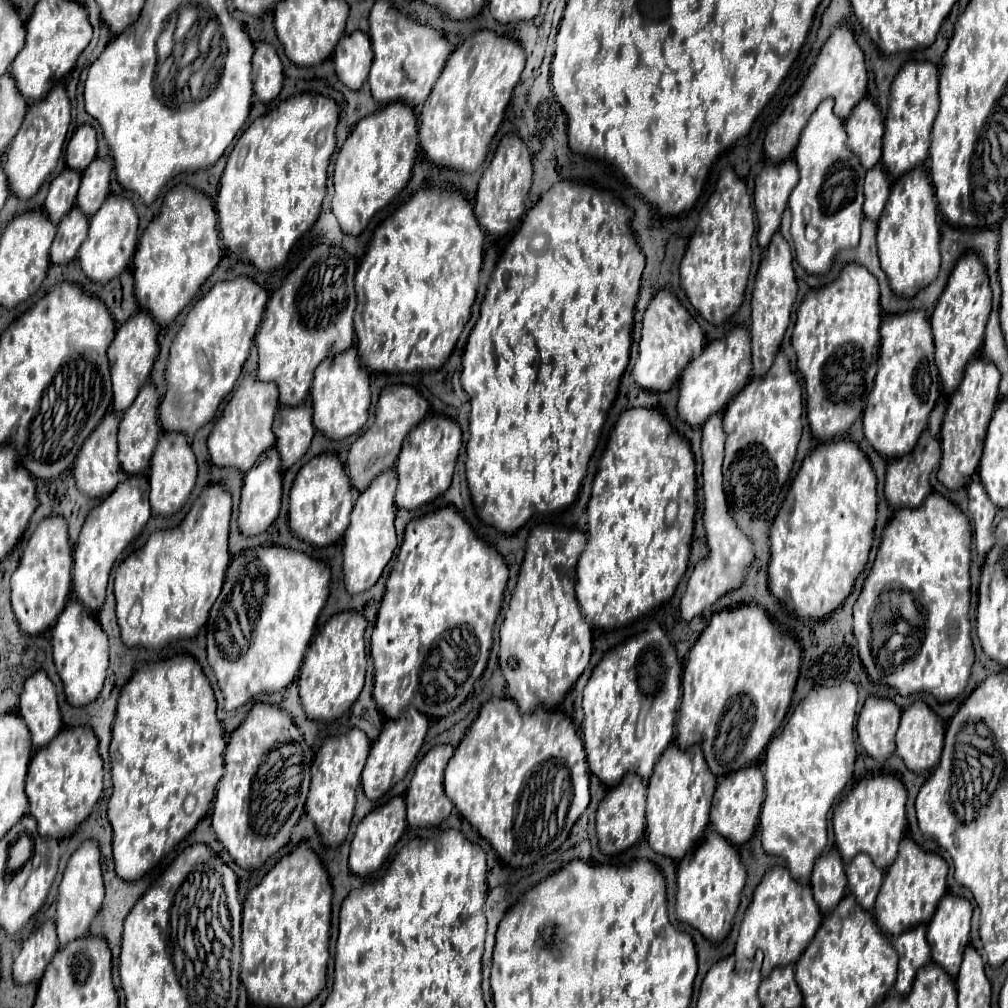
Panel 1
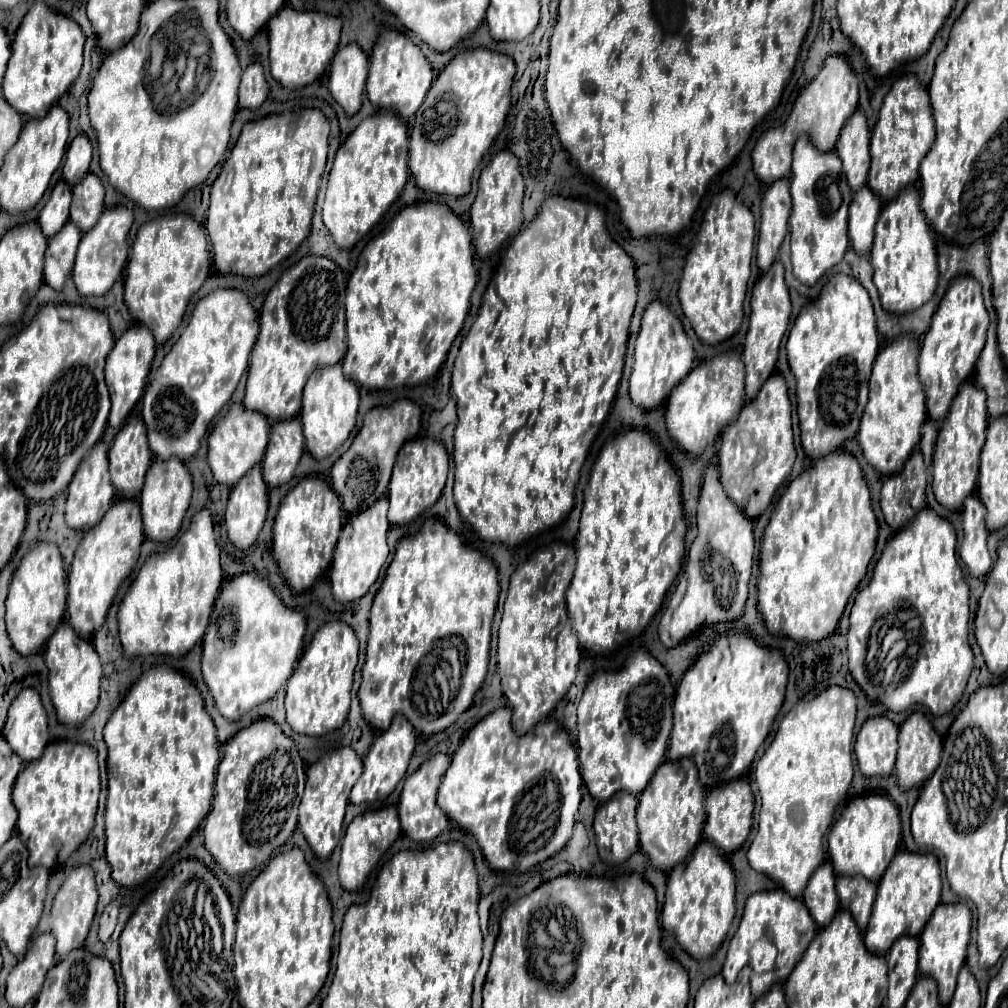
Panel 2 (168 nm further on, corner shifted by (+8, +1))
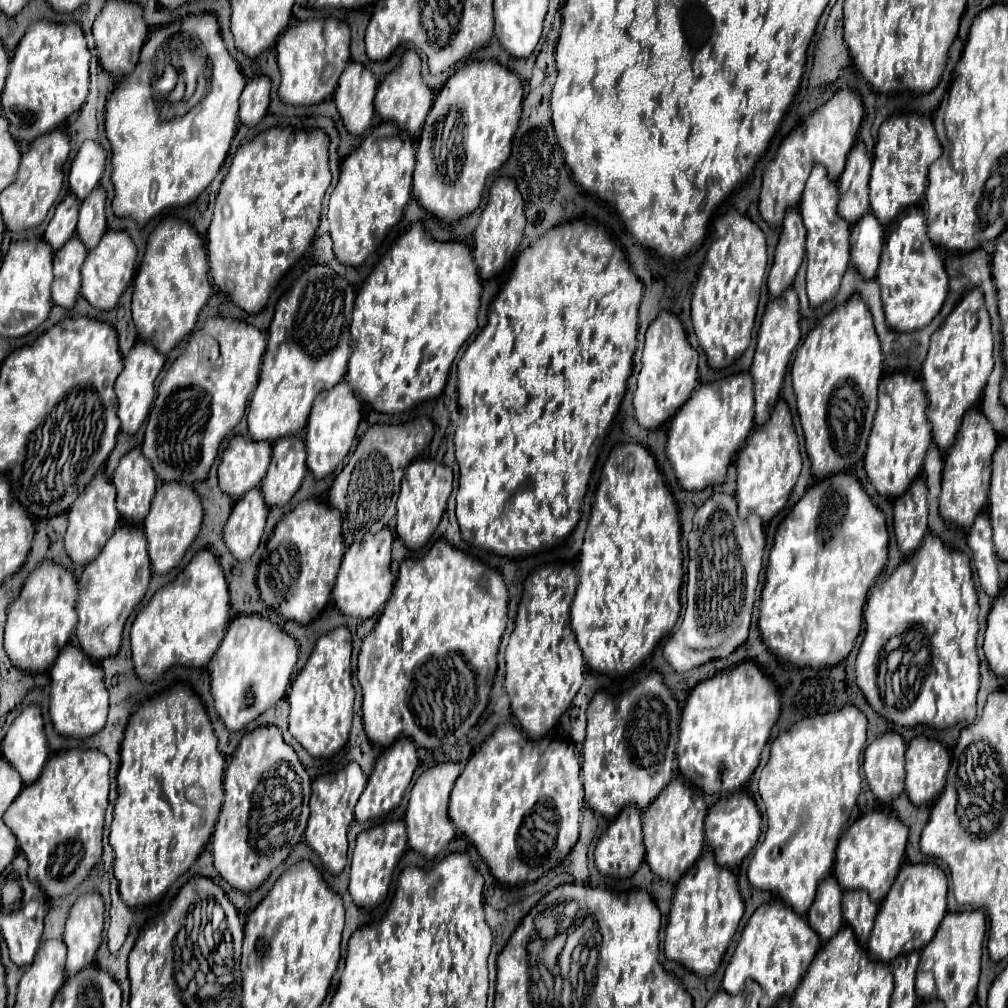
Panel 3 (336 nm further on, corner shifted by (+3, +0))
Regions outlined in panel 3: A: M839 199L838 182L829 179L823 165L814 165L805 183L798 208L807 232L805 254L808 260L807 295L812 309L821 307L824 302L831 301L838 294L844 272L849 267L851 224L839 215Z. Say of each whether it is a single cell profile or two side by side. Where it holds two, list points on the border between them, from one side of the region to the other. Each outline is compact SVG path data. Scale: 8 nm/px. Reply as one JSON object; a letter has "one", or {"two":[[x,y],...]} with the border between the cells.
{"A":"one"}

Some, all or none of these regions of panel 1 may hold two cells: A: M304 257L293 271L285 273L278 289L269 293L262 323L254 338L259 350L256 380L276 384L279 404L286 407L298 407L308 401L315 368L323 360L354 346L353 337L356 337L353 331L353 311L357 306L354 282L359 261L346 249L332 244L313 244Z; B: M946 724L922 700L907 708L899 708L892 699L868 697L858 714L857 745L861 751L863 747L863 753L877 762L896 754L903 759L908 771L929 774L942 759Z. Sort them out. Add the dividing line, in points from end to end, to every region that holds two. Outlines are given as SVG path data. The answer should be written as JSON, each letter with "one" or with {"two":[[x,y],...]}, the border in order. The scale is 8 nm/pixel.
{"A":"one","B":{"two":[[902,708],[895,734],[895,753]]}}

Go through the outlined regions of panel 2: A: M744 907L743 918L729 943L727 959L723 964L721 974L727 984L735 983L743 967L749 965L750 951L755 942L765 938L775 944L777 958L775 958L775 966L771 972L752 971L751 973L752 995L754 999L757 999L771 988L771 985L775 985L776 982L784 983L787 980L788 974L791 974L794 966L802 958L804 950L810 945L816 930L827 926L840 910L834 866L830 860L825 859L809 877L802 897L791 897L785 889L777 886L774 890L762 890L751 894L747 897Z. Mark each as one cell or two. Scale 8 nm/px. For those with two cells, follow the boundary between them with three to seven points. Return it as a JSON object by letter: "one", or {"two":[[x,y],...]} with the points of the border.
{"A":{"two":[[802,897],[801,900],[807,908],[811,919],[819,927]]}}

